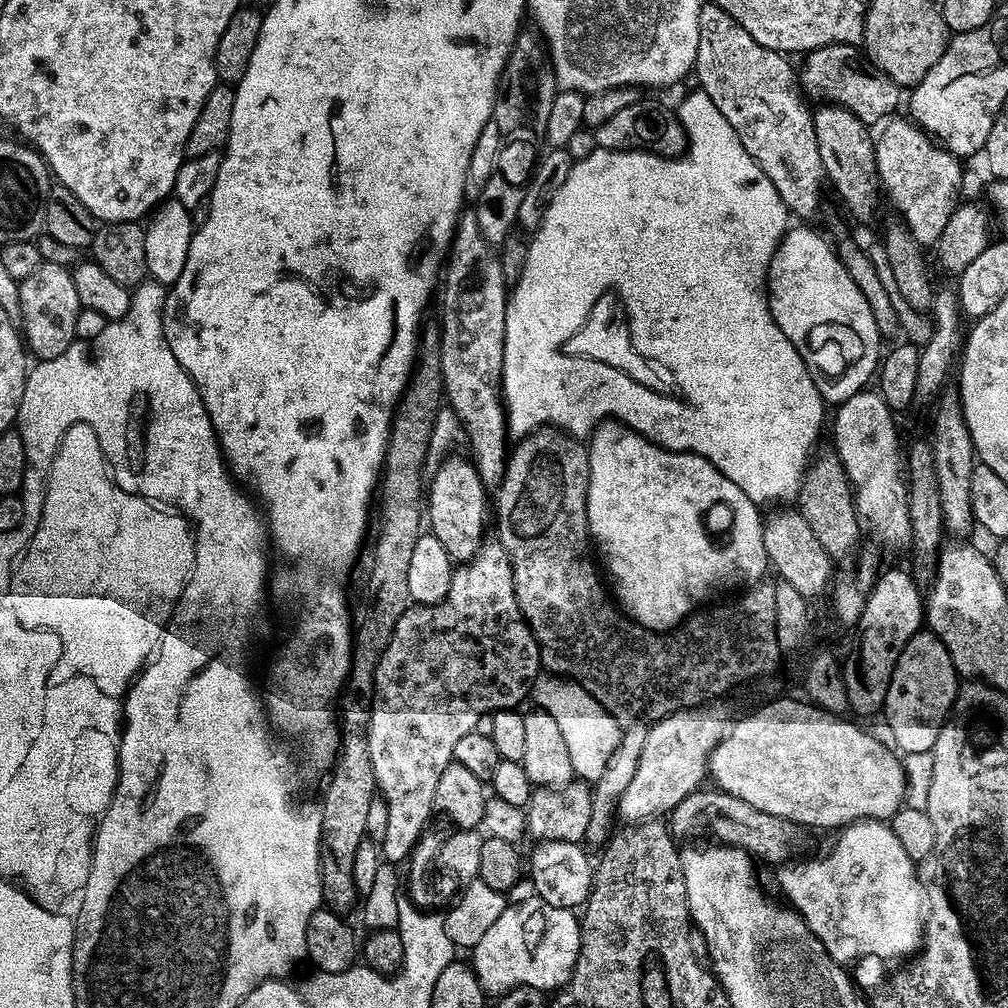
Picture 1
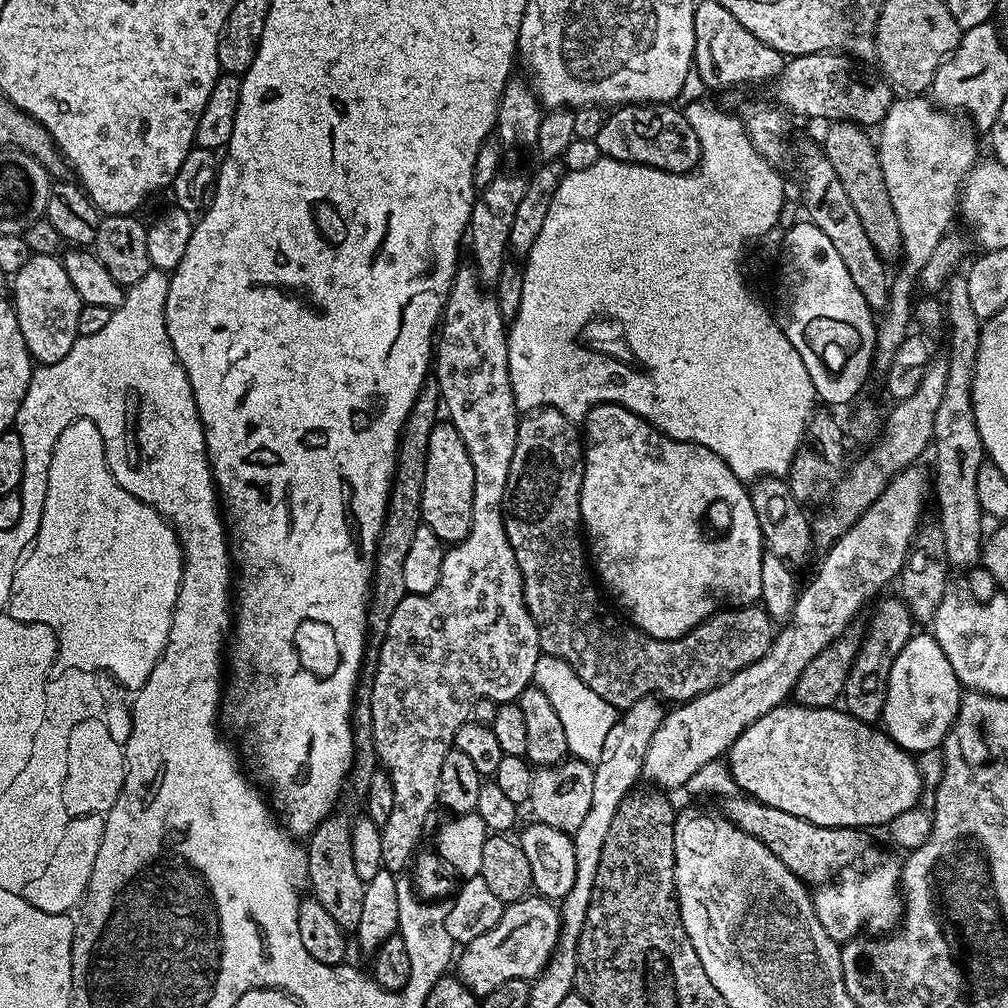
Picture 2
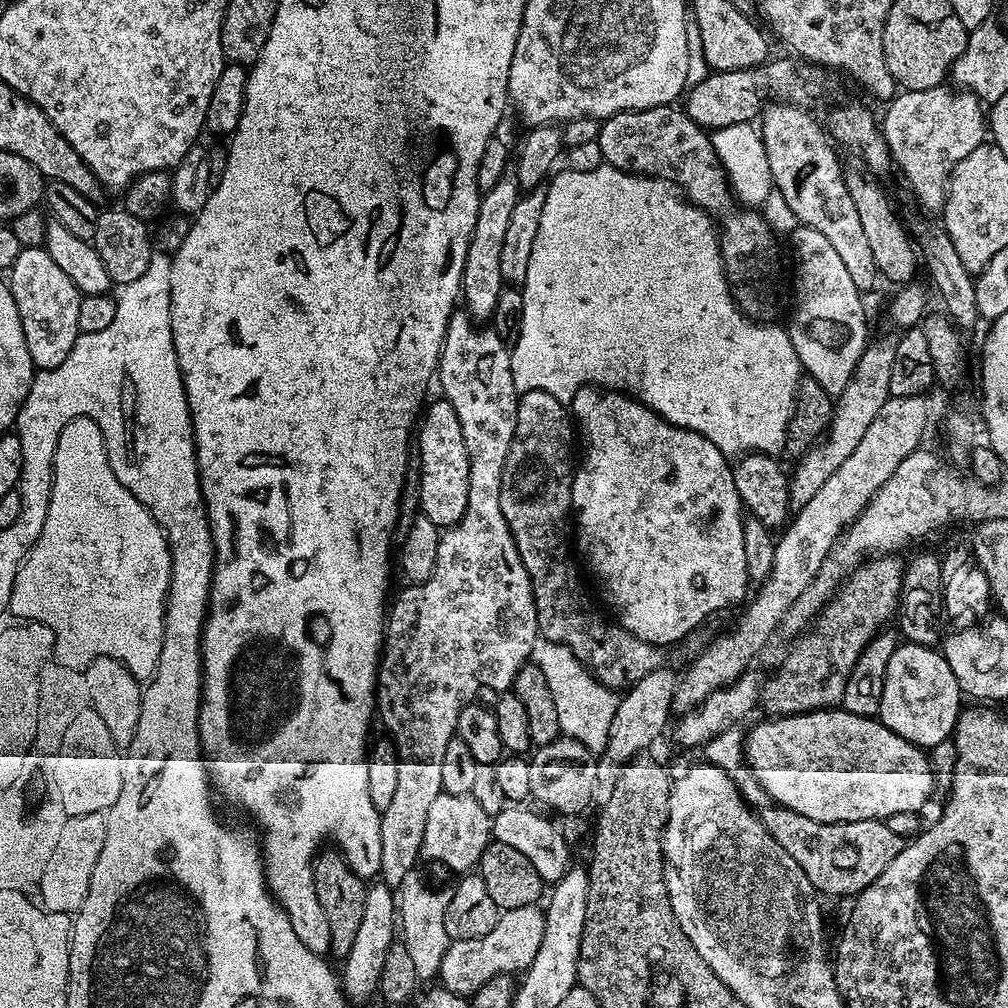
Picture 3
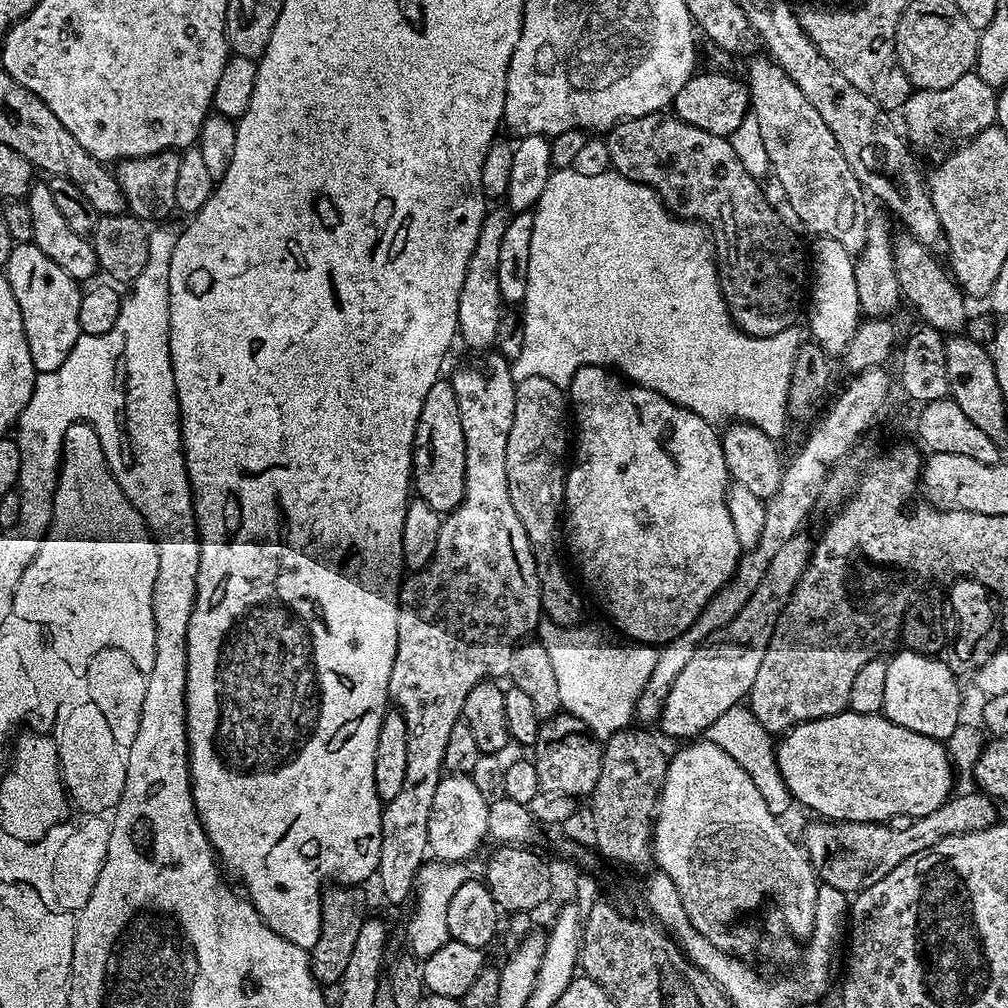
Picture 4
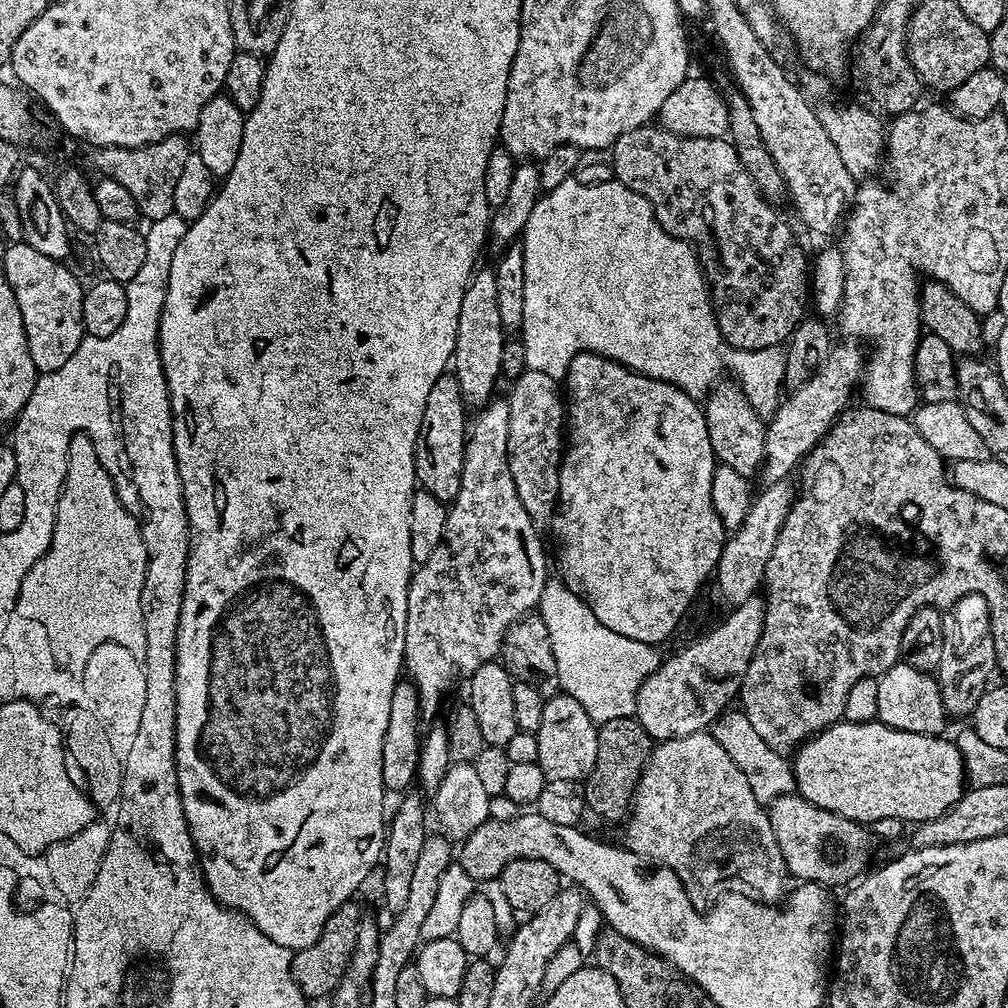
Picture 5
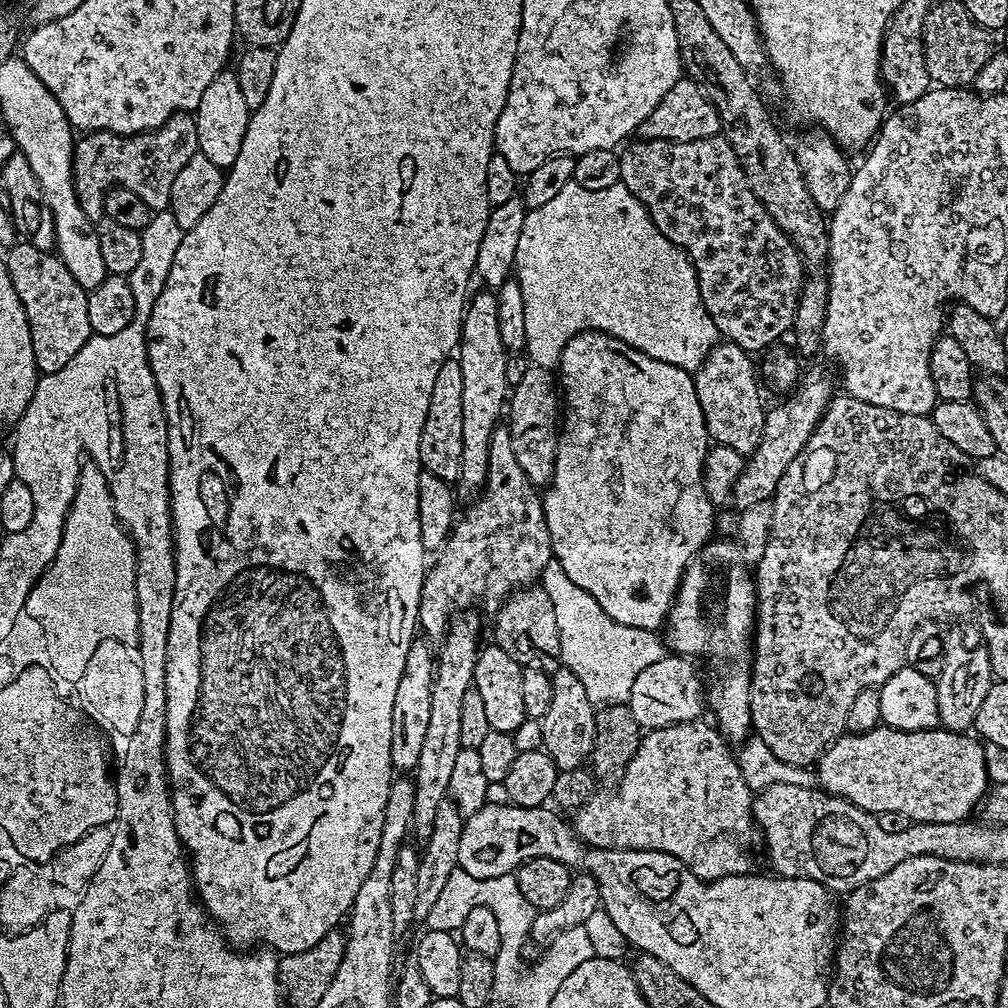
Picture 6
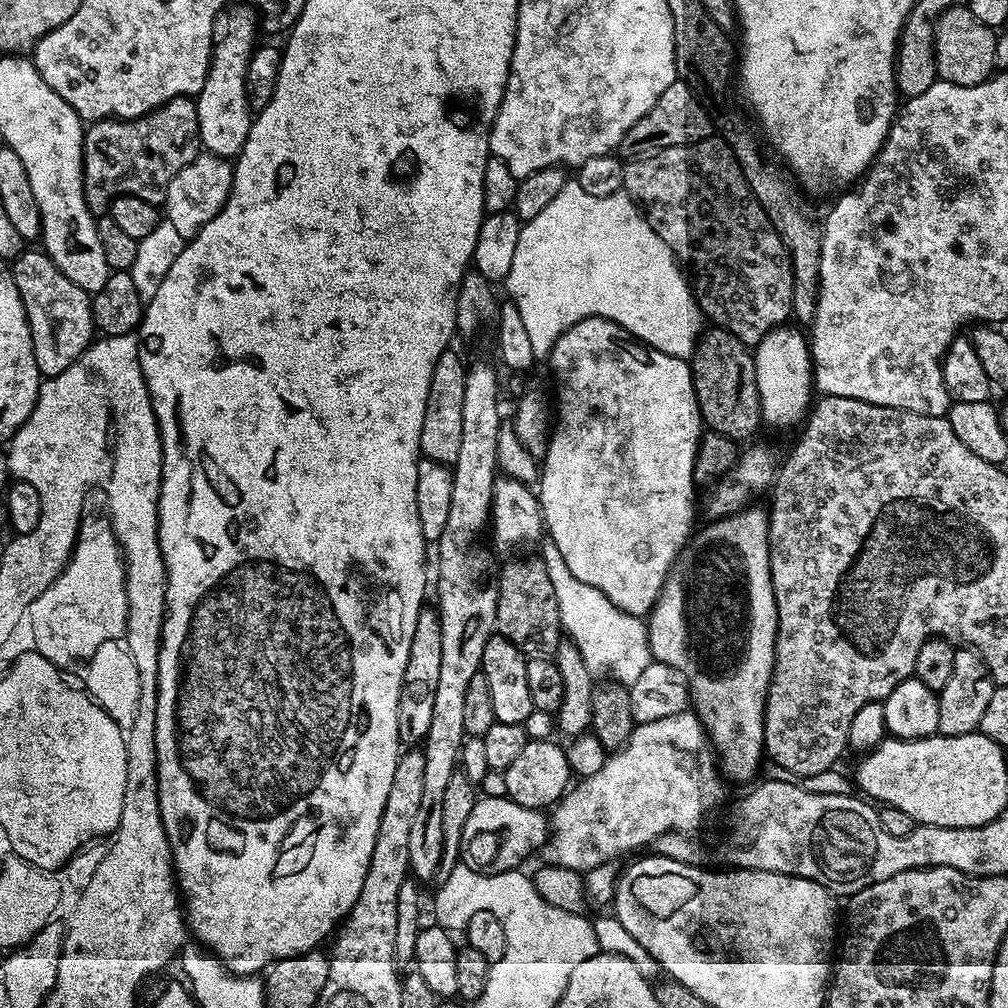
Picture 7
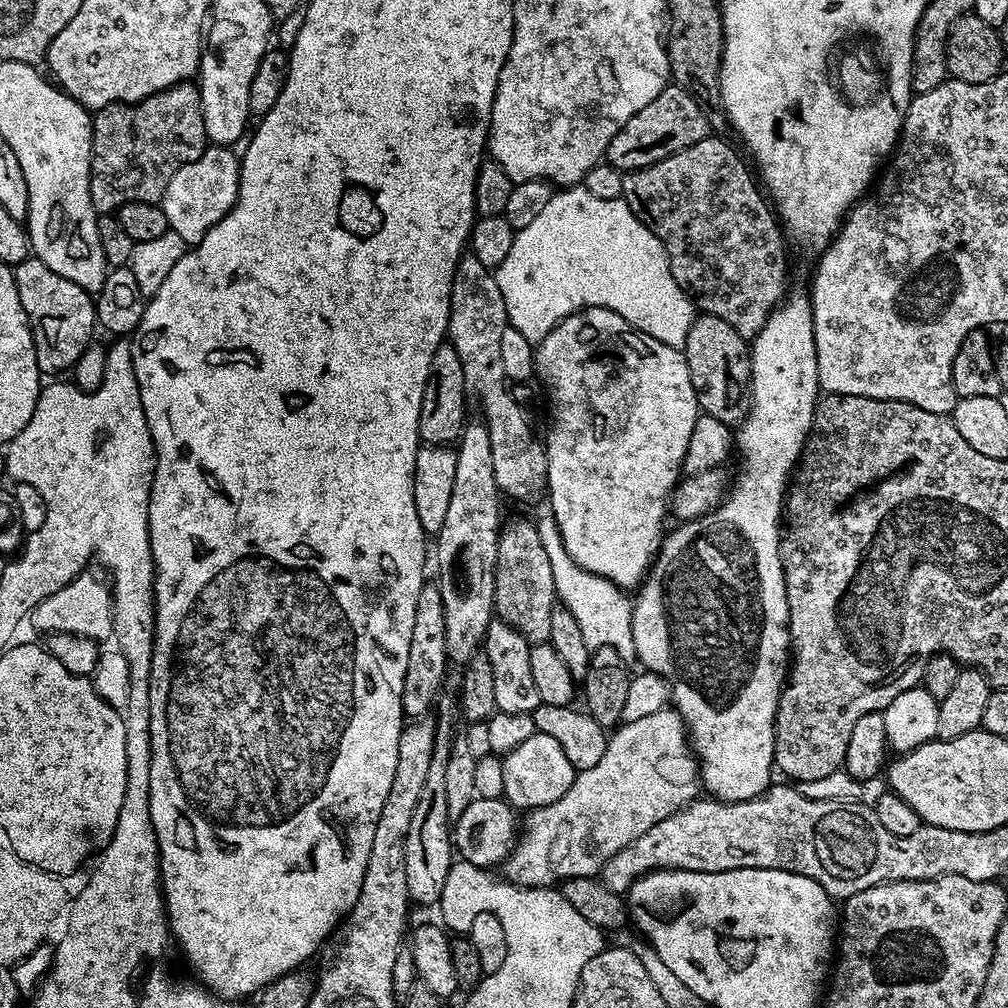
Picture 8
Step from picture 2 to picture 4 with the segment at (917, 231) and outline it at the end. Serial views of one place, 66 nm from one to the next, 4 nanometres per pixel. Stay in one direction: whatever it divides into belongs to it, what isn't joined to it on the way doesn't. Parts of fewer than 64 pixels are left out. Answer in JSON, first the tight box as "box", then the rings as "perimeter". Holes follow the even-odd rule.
{"box":[902,70,998,148],"perimeter":[[[974,70],[963,75],[957,82],[954,82],[953,86],[944,87],[942,90],[926,91],[917,89],[907,99],[902,109],[902,115],[904,115],[902,126],[905,137],[913,147],[916,145],[920,148],[932,148],[944,138],[956,140],[952,142],[963,142],[971,139],[981,133],[982,130],[991,128],[996,124],[997,98],[998,94],[995,87],[986,83]]]}

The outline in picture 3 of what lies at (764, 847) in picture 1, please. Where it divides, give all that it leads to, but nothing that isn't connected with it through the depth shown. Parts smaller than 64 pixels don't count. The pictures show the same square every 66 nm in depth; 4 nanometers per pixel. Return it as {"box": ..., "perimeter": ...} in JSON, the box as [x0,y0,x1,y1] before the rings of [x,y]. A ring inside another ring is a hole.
{"box":[759,806,905,898],"perimeter":[[[769,806],[759,809],[760,821],[766,830],[802,866],[806,878],[810,878],[817,893],[828,896],[855,898],[866,886],[870,886],[902,854],[905,837],[894,834],[882,820],[859,820],[858,822],[818,822],[806,818],[789,808]]]}

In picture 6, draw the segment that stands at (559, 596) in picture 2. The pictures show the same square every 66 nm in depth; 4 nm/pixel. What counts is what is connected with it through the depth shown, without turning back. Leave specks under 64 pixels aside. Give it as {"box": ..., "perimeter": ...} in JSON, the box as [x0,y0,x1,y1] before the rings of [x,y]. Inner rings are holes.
{"box":[506,366,562,486],"perimeter":[[[530,366],[526,374],[522,374],[522,382],[511,389],[510,403],[506,408],[506,427],[517,466],[533,486],[547,486],[552,482],[561,420],[562,400],[558,395],[558,380],[553,369]]]}

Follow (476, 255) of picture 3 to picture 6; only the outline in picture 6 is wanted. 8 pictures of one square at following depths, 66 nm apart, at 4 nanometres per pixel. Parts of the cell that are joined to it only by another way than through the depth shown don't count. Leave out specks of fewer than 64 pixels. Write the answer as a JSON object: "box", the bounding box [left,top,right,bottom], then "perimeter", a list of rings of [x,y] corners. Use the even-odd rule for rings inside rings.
{"box":[458,290,510,493],"perimeter":[[[488,290],[480,292],[476,299],[473,297],[467,301],[458,345],[458,359],[462,366],[462,462],[458,488],[476,493],[483,489],[488,477],[490,442],[501,423],[502,409],[510,396],[510,386],[506,382],[510,356],[505,352],[502,337],[498,334],[496,296]]]}

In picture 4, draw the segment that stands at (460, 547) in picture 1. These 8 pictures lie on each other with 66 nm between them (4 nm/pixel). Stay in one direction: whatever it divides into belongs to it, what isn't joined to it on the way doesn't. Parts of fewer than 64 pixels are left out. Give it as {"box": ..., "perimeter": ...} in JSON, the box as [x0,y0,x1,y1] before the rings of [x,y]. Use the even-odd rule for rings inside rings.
{"box":[412,378,466,514],"perimeter":[[[441,378],[430,386],[426,402],[422,402],[422,414],[416,427],[416,445],[412,448],[412,483],[414,492],[436,512],[447,514],[460,505],[466,490],[466,438],[462,430],[462,414],[458,414],[458,394],[454,394],[451,379]]]}

